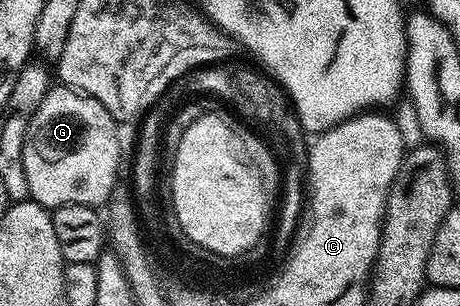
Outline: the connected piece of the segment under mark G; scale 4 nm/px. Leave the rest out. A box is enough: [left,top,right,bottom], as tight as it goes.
[23,84,119,211]

